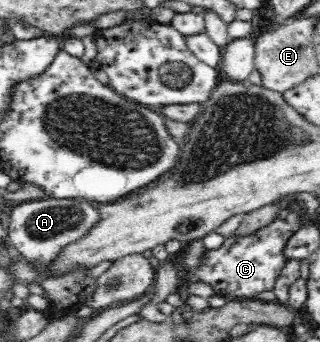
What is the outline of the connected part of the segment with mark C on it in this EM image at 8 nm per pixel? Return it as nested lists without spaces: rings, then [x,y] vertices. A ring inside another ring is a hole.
[[[281,209],[276,219],[256,231],[250,237],[242,239],[225,239],[223,245],[216,250],[208,250],[205,260],[199,270],[189,269],[186,275],[186,283],[178,289],[178,294],[186,301],[188,295],[187,286],[197,279],[208,282],[214,291],[221,291],[220,295],[232,295],[239,299],[256,299],[258,293],[273,289],[276,278],[280,275],[282,267],[287,260],[283,254],[283,247],[286,240],[304,226],[303,217],[292,210]]]

